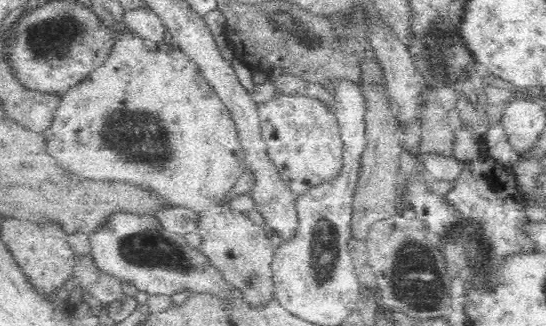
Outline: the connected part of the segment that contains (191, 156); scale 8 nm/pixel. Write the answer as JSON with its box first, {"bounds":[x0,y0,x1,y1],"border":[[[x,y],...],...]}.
{"bounds":[45,27,275,307],"border":[[[127,27],[115,29],[112,39],[105,62],[64,92],[53,122],[45,130],[49,152],[73,174],[91,180],[145,184],[165,196],[173,206],[199,210],[199,234],[203,236],[199,250],[211,258],[227,281],[244,291],[253,307],[265,306],[267,300],[275,296],[271,278],[275,254],[271,240],[263,228],[247,220],[245,214],[231,209],[230,201],[225,199],[246,166],[245,153],[239,144],[238,130],[230,110],[200,73],[198,66],[179,48],[164,41],[143,38]]]}

